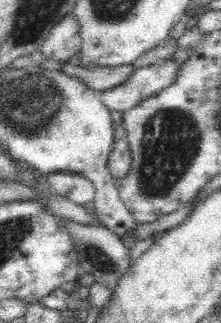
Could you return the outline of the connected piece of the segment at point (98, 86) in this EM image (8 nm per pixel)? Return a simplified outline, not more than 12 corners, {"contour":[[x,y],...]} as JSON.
{"contour":[[67,62],[62,73],[95,92],[125,84],[137,68],[129,64],[85,72]]}

